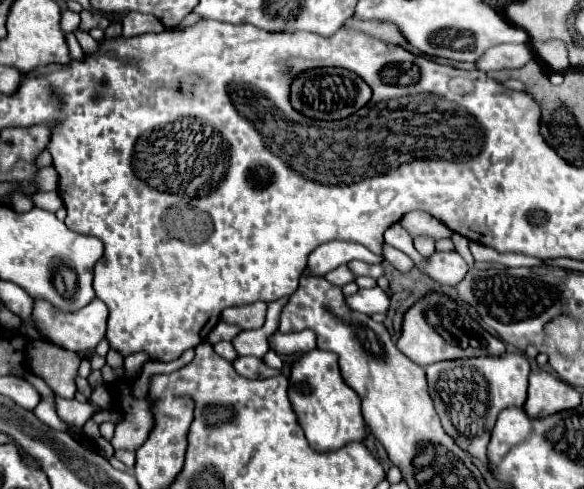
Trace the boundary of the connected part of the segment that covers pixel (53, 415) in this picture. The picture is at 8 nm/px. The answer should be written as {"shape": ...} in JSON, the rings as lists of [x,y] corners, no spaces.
{"shape":[[[27,374],[25,378],[27,378],[27,380],[39,390],[39,394],[41,394],[41,402],[35,406],[33,414],[35,414],[41,422],[49,424],[51,428],[67,430],[67,424],[57,416],[57,410],[55,410],[55,394],[53,394],[53,390],[45,384],[45,380],[41,380],[41,378],[35,376],[35,374]]]}

